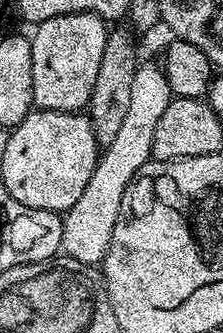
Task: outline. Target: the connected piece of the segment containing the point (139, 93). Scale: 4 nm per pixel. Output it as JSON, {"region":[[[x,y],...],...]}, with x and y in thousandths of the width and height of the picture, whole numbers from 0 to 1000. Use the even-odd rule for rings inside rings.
{"region":[[[641,183],[610,228],[592,228],[574,339],[520,396],[520,420],[502,420],[502,432],[453,453],[413,517],[413,541],[395,541],[359,601],[341,601],[341,613],[323,613],[323,625],[291,634],[278,655],[278,751],[291,772],[359,781],[386,799],[422,799],[471,775],[502,721],[502,685],[520,685],[556,577],[641,492],[677,483],[682,408],[700,408],[700,372],[717,372],[717,348],[735,348],[735,324],[753,324],[762,303],[762,258],[726,225],[722,195],[691,189],[686,198]]]}

